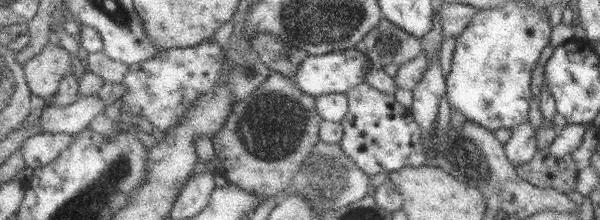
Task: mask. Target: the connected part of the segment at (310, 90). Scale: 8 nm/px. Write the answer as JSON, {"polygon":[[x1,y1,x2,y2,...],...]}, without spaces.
{"polygon":[[354,48,336,53,309,55,294,76,295,85,306,94,316,97,324,94,347,93,350,88,365,82,368,66,370,66,370,60,366,54,356,51]]}

